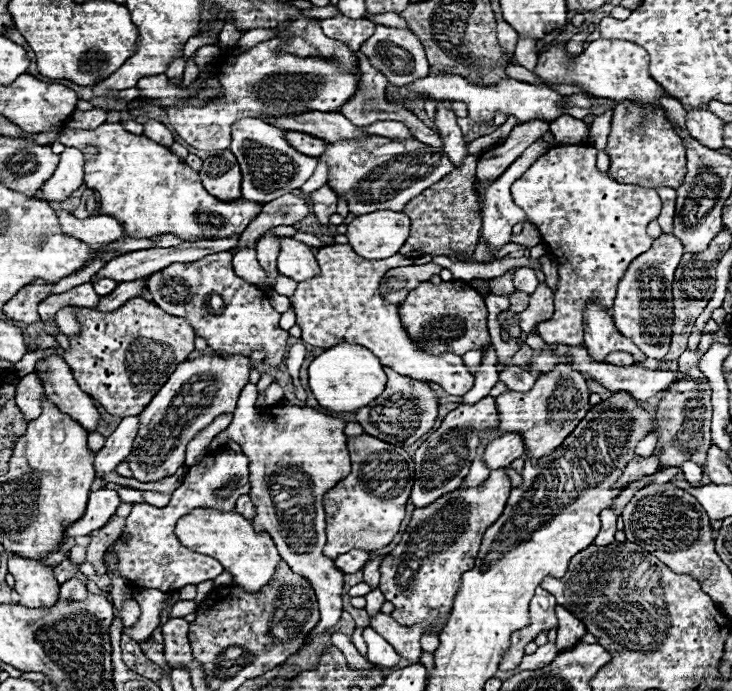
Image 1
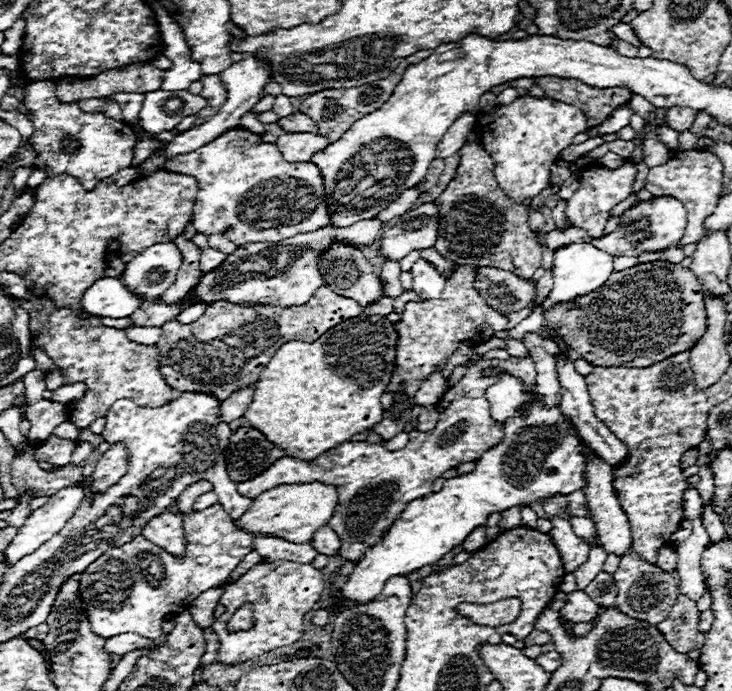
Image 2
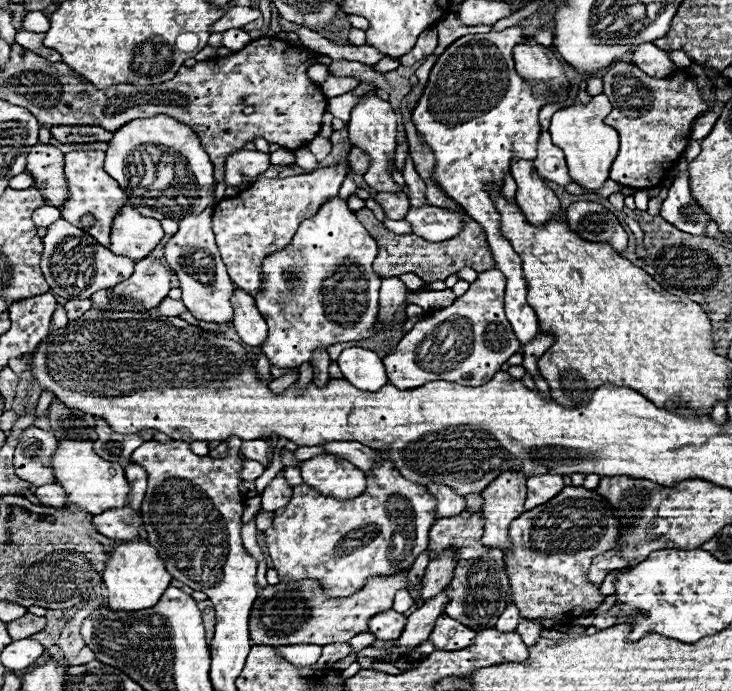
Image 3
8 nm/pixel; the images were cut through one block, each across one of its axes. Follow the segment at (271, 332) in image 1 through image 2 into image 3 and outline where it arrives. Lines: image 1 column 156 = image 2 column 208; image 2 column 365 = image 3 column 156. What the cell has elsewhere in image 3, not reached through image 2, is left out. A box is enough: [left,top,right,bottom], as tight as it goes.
[110,206,164,262]

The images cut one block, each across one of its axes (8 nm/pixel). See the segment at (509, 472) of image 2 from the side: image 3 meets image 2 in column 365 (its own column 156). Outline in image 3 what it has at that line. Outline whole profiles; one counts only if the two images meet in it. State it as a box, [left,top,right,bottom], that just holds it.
[104,540,170,610]

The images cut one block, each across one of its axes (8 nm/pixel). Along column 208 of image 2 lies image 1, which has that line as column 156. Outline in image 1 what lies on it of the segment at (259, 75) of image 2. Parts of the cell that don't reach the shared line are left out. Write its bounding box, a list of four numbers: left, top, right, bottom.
[144,120,174,148]

